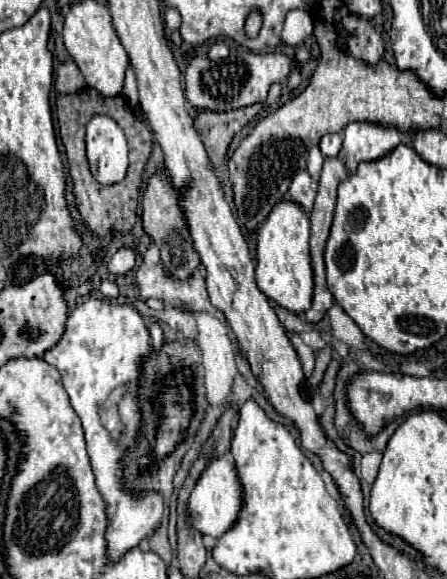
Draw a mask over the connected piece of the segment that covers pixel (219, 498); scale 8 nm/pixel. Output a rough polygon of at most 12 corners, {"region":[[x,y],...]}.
{"region":[[230,458],[210,460],[190,494],[200,534],[218,538],[240,510]]}

